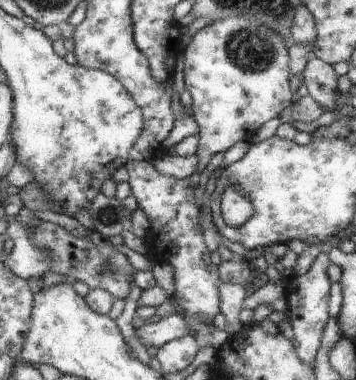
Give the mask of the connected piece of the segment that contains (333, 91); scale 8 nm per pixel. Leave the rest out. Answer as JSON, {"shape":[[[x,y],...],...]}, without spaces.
{"shape":[[[309,52],[302,75],[302,83],[307,89],[308,96],[324,112],[333,111],[335,99],[340,94],[336,83],[338,77],[333,72],[333,68],[324,61],[317,59],[312,52]]]}

